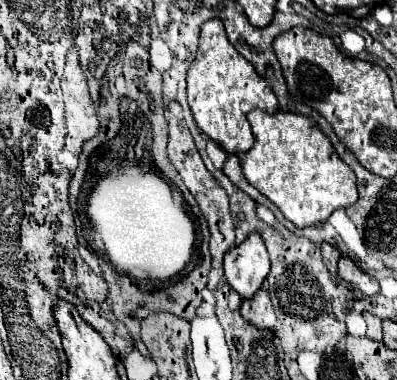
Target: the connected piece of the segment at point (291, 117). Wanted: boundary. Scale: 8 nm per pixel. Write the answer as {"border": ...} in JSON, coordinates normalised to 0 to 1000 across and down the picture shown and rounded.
{"border":[[[630,292],[625,318],[635,329],[640,382],[620,403],[610,429],[615,466],[635,492],[645,492],[660,513],[670,513],[725,582],[736,582],[746,597],[806,592],[821,587],[846,550],[861,545],[872,550],[897,534],[902,508],[897,508],[897,466],[887,445],[866,434],[866,424],[856,424],[826,361],[806,345],[806,334],[781,308],[751,297],[720,297],[720,292],[695,292],[690,303],[670,303],[660,292]]]}

